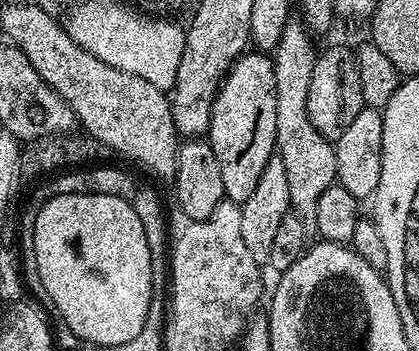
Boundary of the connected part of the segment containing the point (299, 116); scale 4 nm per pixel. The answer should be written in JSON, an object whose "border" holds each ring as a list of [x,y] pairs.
{"border":[[[289,21],[282,29],[282,37],[274,44],[274,81],[276,82],[276,151],[286,167],[290,185],[291,210],[309,227],[315,228],[318,197],[336,183],[336,148],[310,121],[306,97],[310,93],[310,77],[318,47],[312,44],[313,36],[300,21]]]}

